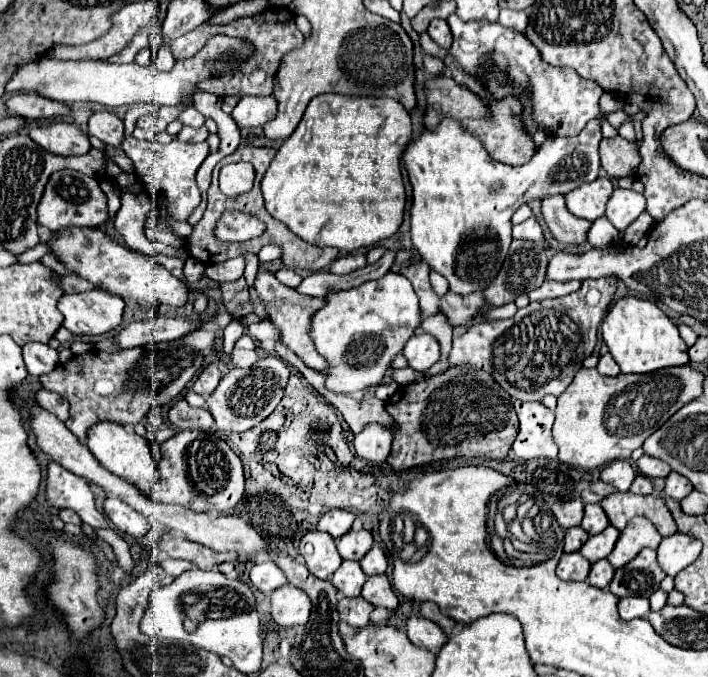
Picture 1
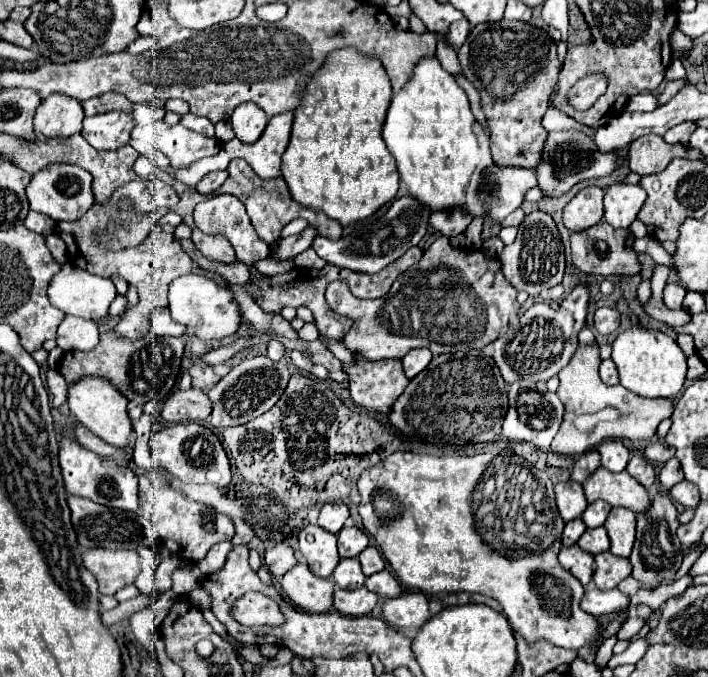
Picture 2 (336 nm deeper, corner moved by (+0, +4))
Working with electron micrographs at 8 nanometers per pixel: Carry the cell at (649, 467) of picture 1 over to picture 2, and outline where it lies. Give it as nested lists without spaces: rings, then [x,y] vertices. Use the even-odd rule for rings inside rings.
[[[649,441],[643,455],[653,463],[665,463],[675,455],[675,447],[667,445],[665,441]]]

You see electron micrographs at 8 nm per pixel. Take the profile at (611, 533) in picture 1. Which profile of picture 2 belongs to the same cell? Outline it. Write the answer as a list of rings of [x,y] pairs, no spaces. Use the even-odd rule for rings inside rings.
[[[605,527],[587,529],[587,531],[585,531],[585,533],[579,537],[577,545],[579,545],[583,551],[591,553],[591,555],[597,555],[597,553],[609,551],[609,537],[607,537]]]

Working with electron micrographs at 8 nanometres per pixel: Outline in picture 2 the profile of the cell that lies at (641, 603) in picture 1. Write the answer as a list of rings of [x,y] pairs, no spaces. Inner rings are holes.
[[[587,589],[583,599],[581,599],[581,607],[585,613],[589,615],[617,615],[621,611],[627,611],[629,607],[629,597],[623,595],[619,589],[609,589],[609,591],[601,591],[601,589]]]

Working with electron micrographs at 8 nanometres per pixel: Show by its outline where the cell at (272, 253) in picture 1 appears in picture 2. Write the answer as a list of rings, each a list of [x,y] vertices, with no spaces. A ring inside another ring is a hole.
[[[405,195],[395,199],[393,205],[379,219],[373,219],[373,225],[371,225],[371,219],[357,223],[357,231],[355,227],[345,229],[339,241],[317,237],[313,243],[313,249],[321,259],[325,259],[331,265],[339,265],[343,269],[351,269],[359,273],[377,273],[389,263],[397,261],[409,247],[419,245],[419,241],[429,231],[431,213],[433,211],[427,211],[427,207],[419,207],[419,203],[411,199],[411,195]]]

